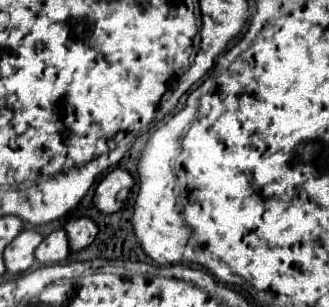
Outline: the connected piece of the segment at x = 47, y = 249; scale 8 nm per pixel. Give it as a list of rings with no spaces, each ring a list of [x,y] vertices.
[[[55,230],[51,232],[35,250],[35,260],[39,264],[59,264],[69,256],[69,246],[67,246],[67,236],[65,230]]]

